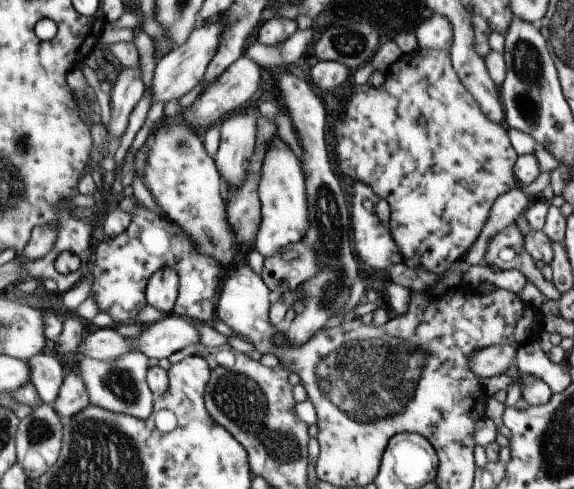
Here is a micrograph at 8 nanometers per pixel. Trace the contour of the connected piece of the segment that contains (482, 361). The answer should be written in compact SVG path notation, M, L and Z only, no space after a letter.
M491 345L474 351L469 357L471 372L479 379L488 379L503 374L516 363L516 346Z

